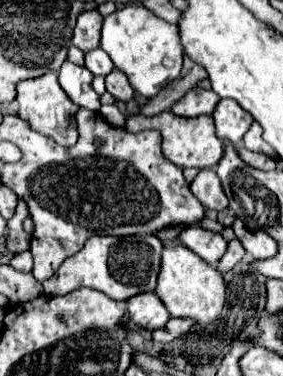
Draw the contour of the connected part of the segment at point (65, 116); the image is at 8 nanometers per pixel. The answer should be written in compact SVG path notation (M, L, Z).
M45 73L37 79L25 79L17 83L17 103L19 103L19 115L39 133L51 137L55 143L63 147L73 147L77 141L77 125L73 119L73 113L79 109L61 89L57 81L57 73Z

